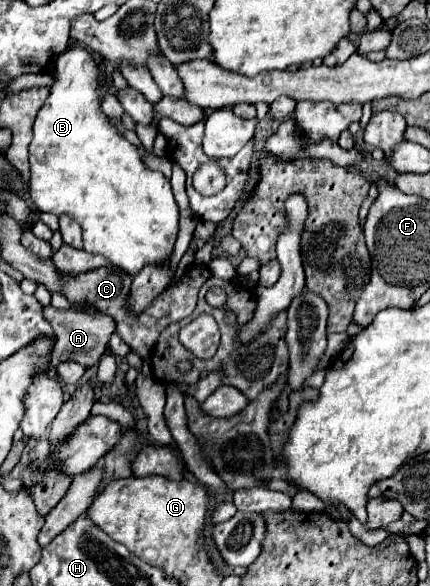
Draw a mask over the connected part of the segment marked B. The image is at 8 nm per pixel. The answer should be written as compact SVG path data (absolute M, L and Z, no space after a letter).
M69 46L65 54L55 58L53 80L51 94L37 114L33 142L29 146L29 194L35 208L39 212L71 216L83 230L85 252L105 256L111 264L121 266L121 270L131 276L135 276L145 264L159 264L167 260L173 252L179 230L179 206L173 198L169 180L161 172L145 168L137 148L125 140L123 132L117 130L101 110L103 88L97 62L83 46Z

